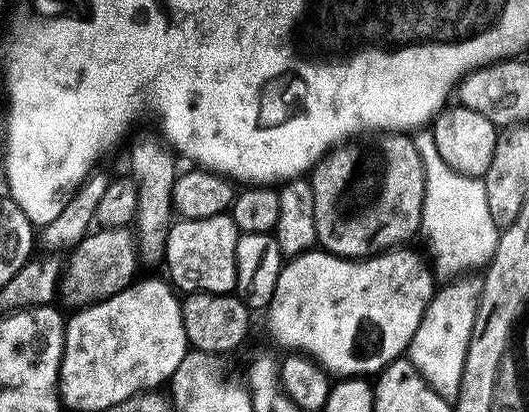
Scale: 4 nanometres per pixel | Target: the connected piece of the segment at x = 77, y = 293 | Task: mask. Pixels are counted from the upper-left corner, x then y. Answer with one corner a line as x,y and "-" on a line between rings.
106,226
93,229
71,249
70,254
72,256
69,262
66,262
66,275
63,277
62,286
65,291
68,289
68,294
74,301
80,302
76,304
101,302
104,298
122,292
127,286
132,285
137,277
136,265
141,265
142,262
137,235
128,226

